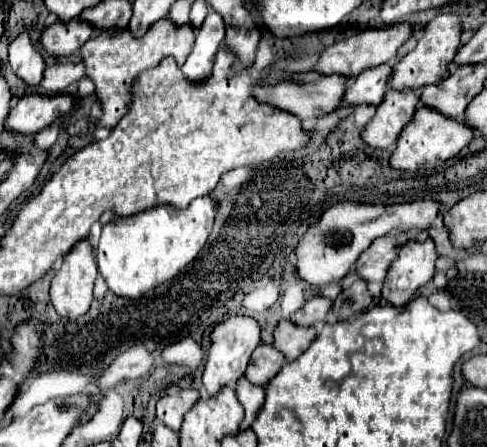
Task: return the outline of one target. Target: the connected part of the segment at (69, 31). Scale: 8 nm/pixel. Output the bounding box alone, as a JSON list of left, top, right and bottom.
[41,17,95,57]

